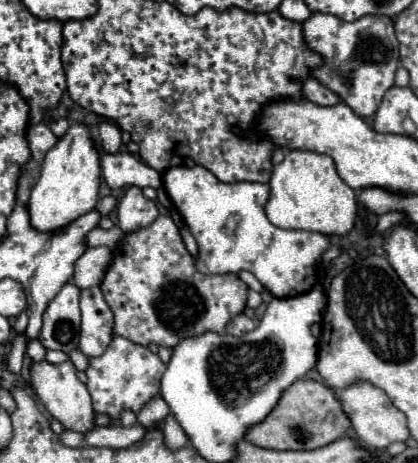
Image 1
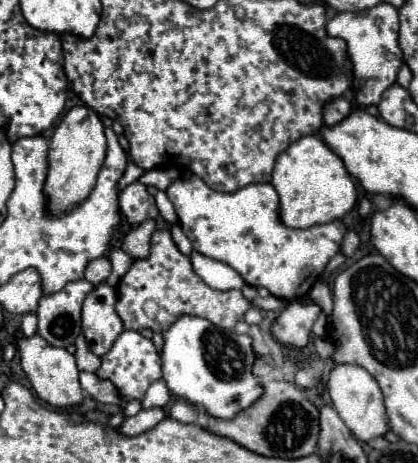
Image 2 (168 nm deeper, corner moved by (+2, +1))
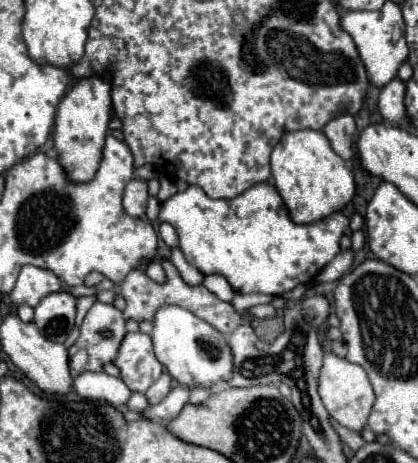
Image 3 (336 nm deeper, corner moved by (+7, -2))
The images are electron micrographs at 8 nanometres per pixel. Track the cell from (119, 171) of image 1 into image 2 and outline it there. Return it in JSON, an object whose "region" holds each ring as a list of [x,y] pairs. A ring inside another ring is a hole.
{"region":[[[151,169],[151,171],[145,171],[139,177],[139,181],[143,185],[153,185],[153,187],[157,187],[161,191],[165,191],[169,187],[169,183],[175,181],[175,179],[179,179],[179,171],[177,169]]]}

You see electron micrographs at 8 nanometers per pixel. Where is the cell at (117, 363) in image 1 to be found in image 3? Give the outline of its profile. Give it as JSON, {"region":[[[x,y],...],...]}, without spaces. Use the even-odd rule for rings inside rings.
{"region":[[[142,332],[126,334],[114,362],[122,372],[122,380],[128,384],[128,388],[132,388],[132,392],[146,392],[164,372],[162,362],[152,350],[152,338]]]}

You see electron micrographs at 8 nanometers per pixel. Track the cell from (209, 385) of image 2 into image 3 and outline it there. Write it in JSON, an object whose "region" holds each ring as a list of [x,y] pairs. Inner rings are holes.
{"region":[[[160,306],[152,324],[154,352],[168,368],[170,376],[180,384],[188,384],[190,388],[212,386],[218,380],[228,380],[228,376],[232,376],[232,350],[228,348],[224,334],[194,316],[190,310],[180,306]]]}

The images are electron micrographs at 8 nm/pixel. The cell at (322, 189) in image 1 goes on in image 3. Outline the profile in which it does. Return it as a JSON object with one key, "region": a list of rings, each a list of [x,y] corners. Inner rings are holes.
{"region":[[[322,130],[286,132],[272,150],[272,178],[284,198],[284,204],[296,224],[318,222],[344,208],[354,198],[354,176],[344,158],[340,158]]]}

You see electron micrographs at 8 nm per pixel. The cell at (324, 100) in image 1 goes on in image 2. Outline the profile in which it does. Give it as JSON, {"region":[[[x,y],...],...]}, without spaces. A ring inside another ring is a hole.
{"region":[[[335,97],[331,99],[325,107],[323,107],[323,123],[325,125],[335,125],[339,123],[343,117],[347,117],[351,113],[351,103],[345,97]]]}

